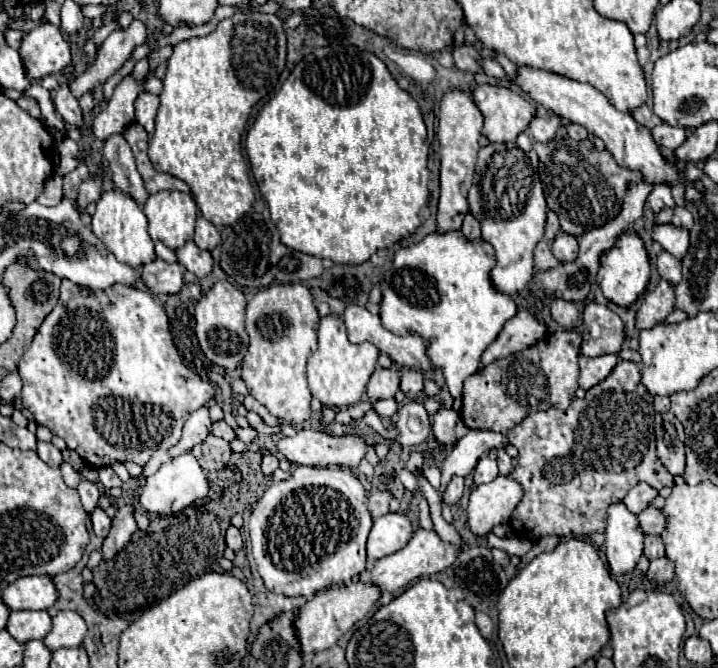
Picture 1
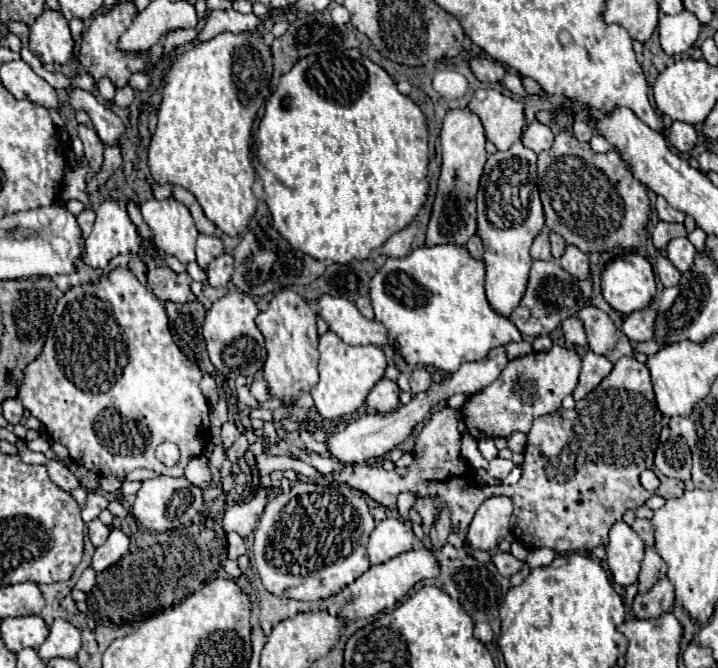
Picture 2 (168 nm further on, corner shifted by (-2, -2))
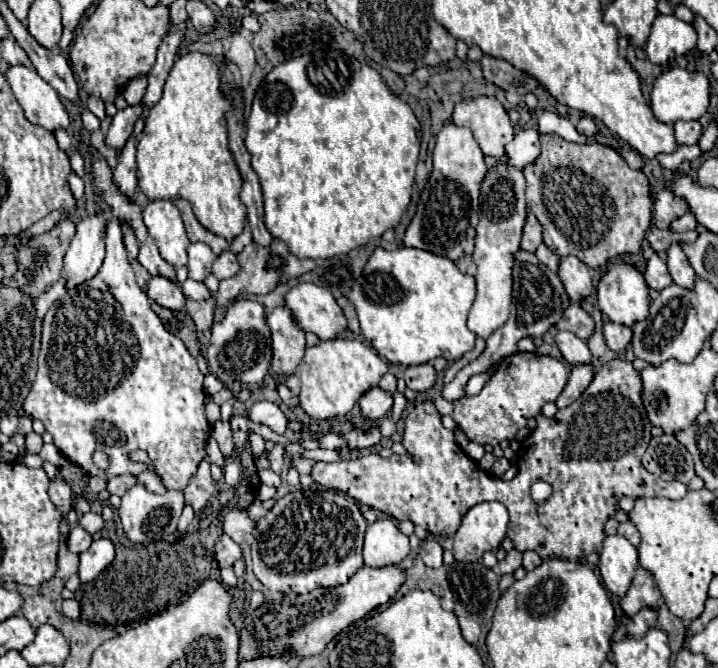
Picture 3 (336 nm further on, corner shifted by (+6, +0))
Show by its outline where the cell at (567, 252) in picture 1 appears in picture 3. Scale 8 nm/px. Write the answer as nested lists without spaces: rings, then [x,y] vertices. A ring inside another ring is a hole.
[[[576,256],[560,260],[558,276],[572,302],[580,302],[592,294],[592,276],[588,272],[588,266],[580,262]]]

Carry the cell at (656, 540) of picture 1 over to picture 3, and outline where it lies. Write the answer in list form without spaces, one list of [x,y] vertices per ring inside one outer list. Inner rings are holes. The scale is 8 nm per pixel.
[[[638,568],[630,590],[620,600],[620,606],[622,606],[624,614],[634,616],[642,608],[658,610],[658,604],[660,604],[660,590],[658,590],[652,574],[648,570],[644,570],[644,568]]]

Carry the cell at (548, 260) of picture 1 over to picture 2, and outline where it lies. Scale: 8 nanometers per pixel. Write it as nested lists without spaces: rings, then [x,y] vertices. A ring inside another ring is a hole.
[[[542,230],[542,232],[536,236],[536,240],[534,240],[532,248],[530,248],[530,256],[532,256],[532,260],[554,262],[554,256],[552,256],[552,252],[550,252],[550,240],[548,240],[548,232],[546,232],[546,230]]]

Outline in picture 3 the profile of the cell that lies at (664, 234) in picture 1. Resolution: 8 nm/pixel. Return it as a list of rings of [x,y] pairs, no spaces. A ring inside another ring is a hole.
[[[672,244],[668,248],[668,270],[670,276],[674,280],[674,284],[686,288],[686,290],[694,290],[694,280],[696,280],[696,272],[690,266],[686,254],[680,250],[678,244]]]

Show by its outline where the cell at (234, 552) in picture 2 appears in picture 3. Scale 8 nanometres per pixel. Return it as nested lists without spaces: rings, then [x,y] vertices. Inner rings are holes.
[[[226,534],[216,542],[216,562],[220,568],[232,568],[232,564],[240,558],[240,546]]]

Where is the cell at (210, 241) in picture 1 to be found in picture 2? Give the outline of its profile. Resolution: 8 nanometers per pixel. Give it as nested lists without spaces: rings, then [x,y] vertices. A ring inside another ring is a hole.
[[[200,234],[198,242],[196,242],[196,260],[198,266],[204,268],[204,264],[208,264],[210,260],[214,260],[216,256],[222,256],[224,248],[222,248],[222,240],[218,236],[206,236]]]

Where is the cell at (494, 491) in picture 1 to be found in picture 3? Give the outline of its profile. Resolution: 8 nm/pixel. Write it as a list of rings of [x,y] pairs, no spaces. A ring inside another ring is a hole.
[[[482,502],[470,508],[454,534],[454,558],[478,562],[484,552],[496,552],[506,538],[508,510],[500,502]]]

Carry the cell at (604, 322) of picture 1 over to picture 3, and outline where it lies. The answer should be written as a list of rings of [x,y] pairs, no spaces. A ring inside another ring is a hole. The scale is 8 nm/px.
[[[570,304],[564,310],[562,320],[556,324],[558,330],[568,330],[572,334],[576,334],[582,340],[588,340],[594,332],[594,320],[588,312],[584,312],[578,304]]]

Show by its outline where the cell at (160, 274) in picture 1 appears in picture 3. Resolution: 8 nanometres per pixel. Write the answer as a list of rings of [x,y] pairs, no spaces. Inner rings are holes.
[[[154,276],[150,280],[150,284],[148,284],[148,296],[156,304],[160,304],[160,306],[164,306],[168,310],[182,310],[184,304],[186,304],[186,298],[184,298],[180,286],[174,284],[168,278],[162,278],[162,276]]]

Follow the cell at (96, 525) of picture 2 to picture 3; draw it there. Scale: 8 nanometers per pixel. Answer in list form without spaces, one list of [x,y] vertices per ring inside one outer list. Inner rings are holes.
[[[76,526],[76,528],[70,530],[68,550],[70,550],[72,554],[82,554],[84,550],[90,548],[90,544],[92,544],[92,536],[90,536],[86,530],[82,530],[80,526]]]

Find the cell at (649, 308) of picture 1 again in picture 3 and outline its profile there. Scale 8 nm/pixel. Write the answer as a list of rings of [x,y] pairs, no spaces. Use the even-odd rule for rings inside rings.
[[[604,322],[604,340],[610,350],[622,352],[632,340],[632,328],[614,322]]]

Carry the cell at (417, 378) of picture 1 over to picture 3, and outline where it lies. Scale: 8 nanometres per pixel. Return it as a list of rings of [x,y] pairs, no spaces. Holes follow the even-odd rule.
[[[418,364],[418,366],[408,366],[404,370],[404,380],[406,386],[416,390],[416,392],[426,392],[430,390],[436,380],[438,380],[438,372],[434,370],[432,364]]]

